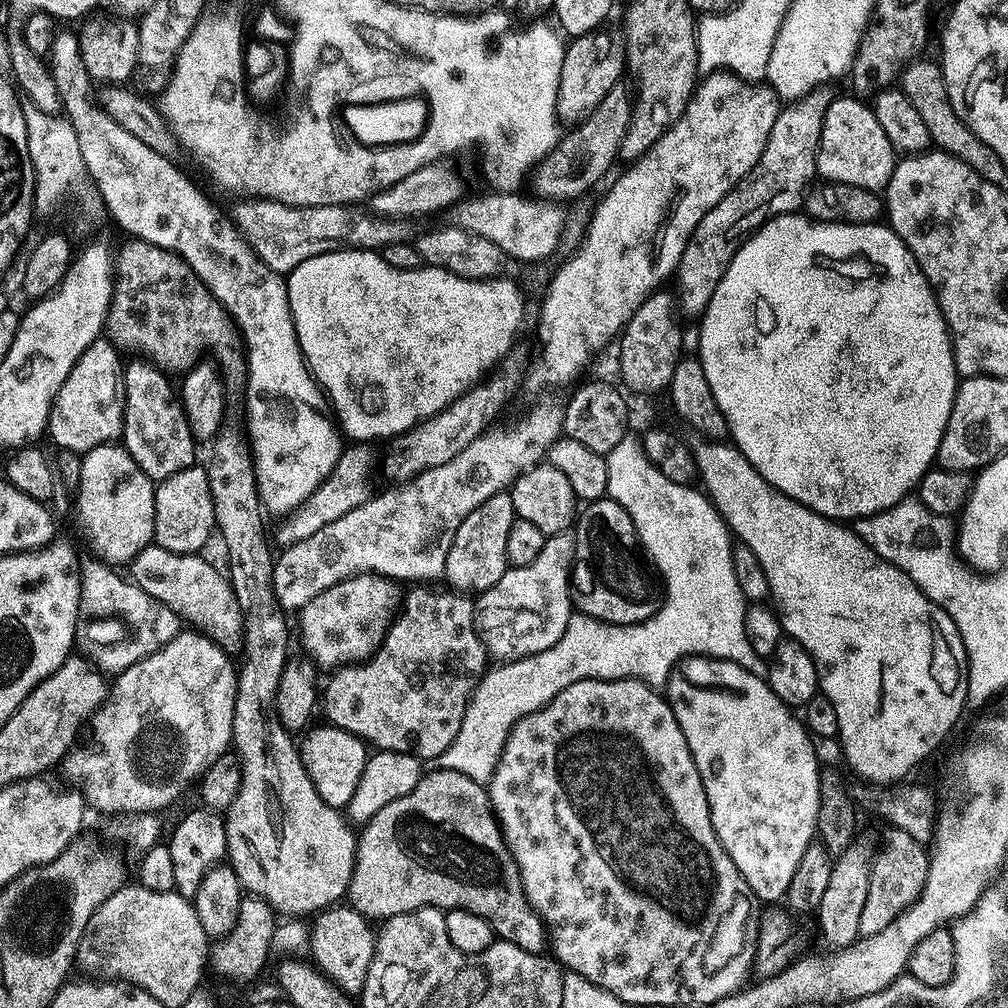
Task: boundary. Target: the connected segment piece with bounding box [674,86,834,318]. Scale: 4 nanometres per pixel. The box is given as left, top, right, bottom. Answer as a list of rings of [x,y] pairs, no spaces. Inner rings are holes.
[[[828,86],[814,88],[800,99],[785,103],[781,107],[778,118],[768,135],[764,153],[758,158],[758,162],[736,183],[735,188],[729,190],[726,198],[722,198],[722,202],[718,202],[718,206],[709,210],[712,216],[706,214],[708,220],[702,217],[698,222],[692,237],[686,242],[686,248],[674,271],[674,281],[676,280],[677,286],[680,287],[676,294],[674,292],[674,300],[679,311],[681,308],[686,315],[693,316],[693,318],[703,316],[710,298],[714,298],[714,290],[718,286],[722,274],[726,274],[732,255],[738,251],[737,241],[755,232],[769,218],[795,213],[801,207],[806,189],[809,187],[808,179],[816,176],[816,151],[820,145],[822,122],[826,110],[834,98],[834,92],[831,92],[830,89],[831,87]]]

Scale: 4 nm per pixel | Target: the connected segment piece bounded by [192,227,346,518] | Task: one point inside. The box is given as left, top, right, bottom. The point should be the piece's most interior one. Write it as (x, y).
(293, 447)

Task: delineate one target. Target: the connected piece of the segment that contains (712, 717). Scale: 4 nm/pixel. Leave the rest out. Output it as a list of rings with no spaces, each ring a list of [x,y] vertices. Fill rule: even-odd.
[[[697,654],[693,656],[685,656],[680,660],[678,664],[673,668],[672,672],[668,675],[668,682],[666,685],[666,699],[668,705],[672,707],[672,713],[674,718],[678,720],[678,726],[682,726],[682,734],[686,734],[686,746],[690,746],[690,754],[694,758],[694,766],[698,770],[698,774],[702,778],[702,786],[706,792],[706,802],[708,803],[708,809],[710,810],[710,818],[712,819],[712,825],[716,831],[716,837],[719,838],[720,844],[724,847],[724,852],[729,856],[734,862],[734,866],[738,866],[738,870],[742,874],[742,878],[748,884],[748,891],[757,901],[760,900],[776,900],[787,893],[788,887],[791,884],[791,878],[794,876],[798,864],[803,860],[803,856],[807,852],[807,846],[814,840],[817,835],[816,830],[816,819],[818,818],[818,806],[819,806],[819,774],[821,767],[816,764],[816,748],[812,743],[814,743],[813,737],[810,735],[807,728],[804,727],[804,721],[799,715],[792,716],[793,709],[780,701],[778,694],[774,694],[774,690],[770,685],[768,685],[767,679],[764,676],[755,676],[750,670],[746,670],[742,666],[738,666],[732,660],[717,660],[714,656],[699,656]]]

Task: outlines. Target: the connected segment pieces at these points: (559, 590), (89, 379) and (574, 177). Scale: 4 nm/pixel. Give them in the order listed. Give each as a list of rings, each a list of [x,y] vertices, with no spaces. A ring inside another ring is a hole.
[[[561,534],[545,539],[542,554],[526,566],[509,566],[485,592],[474,600],[474,636],[483,651],[496,662],[511,662],[555,648],[569,618],[574,615],[570,595],[570,569],[574,559],[574,540]]]
[[[98,338],[74,362],[74,370],[62,382],[48,415],[47,435],[52,435],[56,448],[69,448],[81,454],[103,444],[111,444],[121,439],[124,431],[124,373],[121,353],[107,338]]]
[[[617,86],[610,90],[601,104],[569,134],[561,135],[555,148],[540,161],[536,172],[536,192],[541,201],[572,200],[583,192],[588,192],[608,171],[612,163],[617,163],[620,143],[628,132],[628,122],[632,117],[632,100]]]

